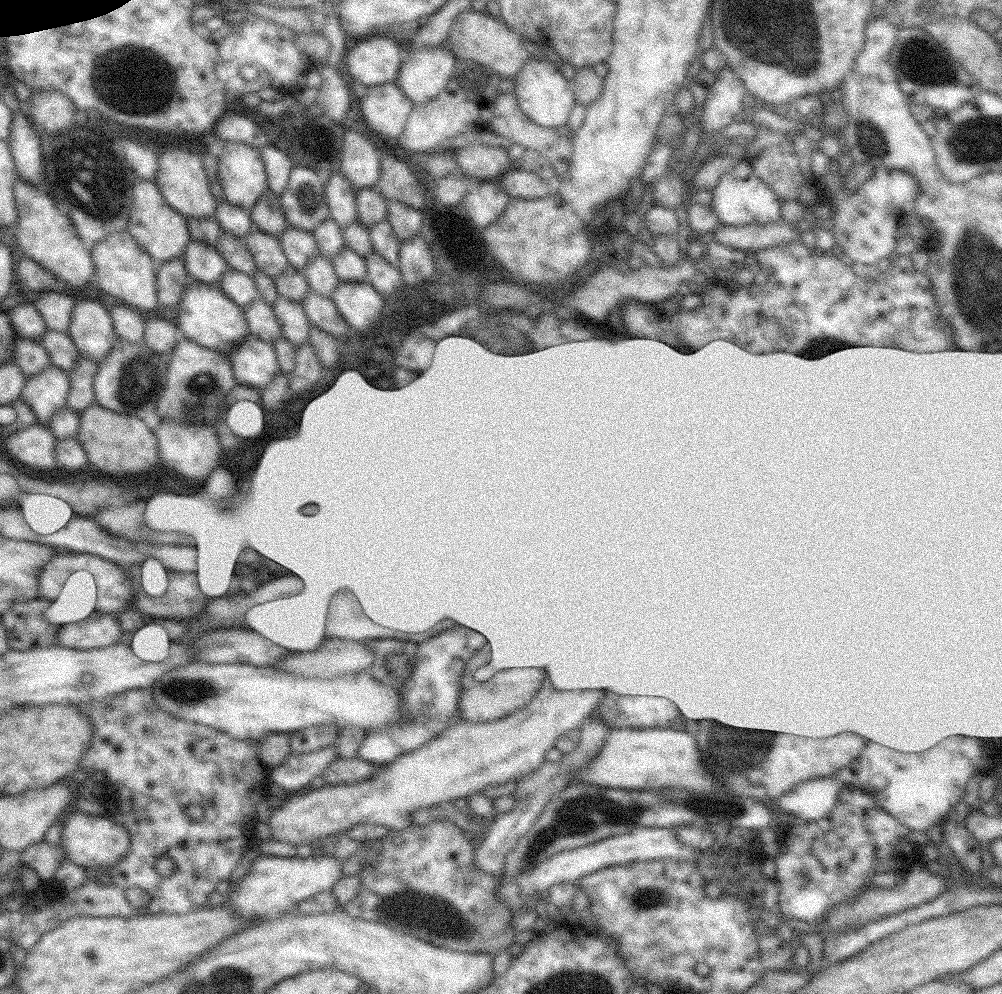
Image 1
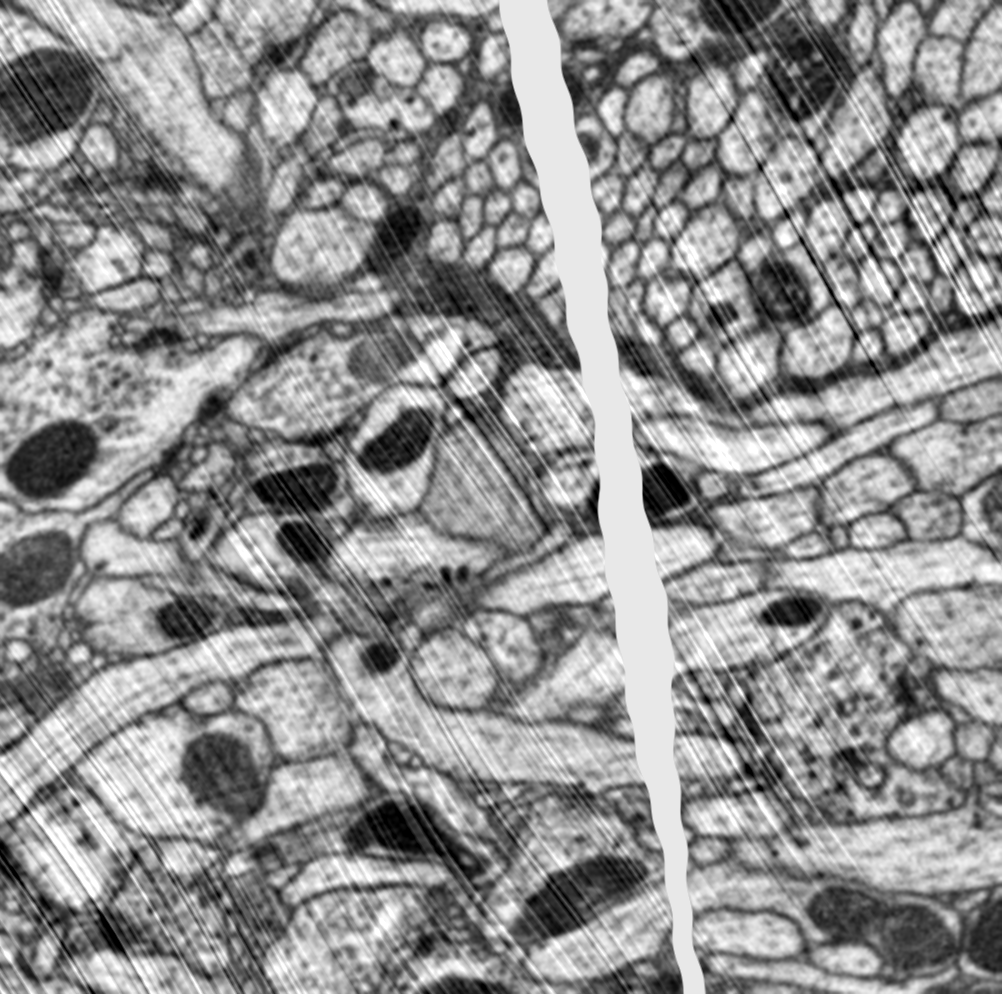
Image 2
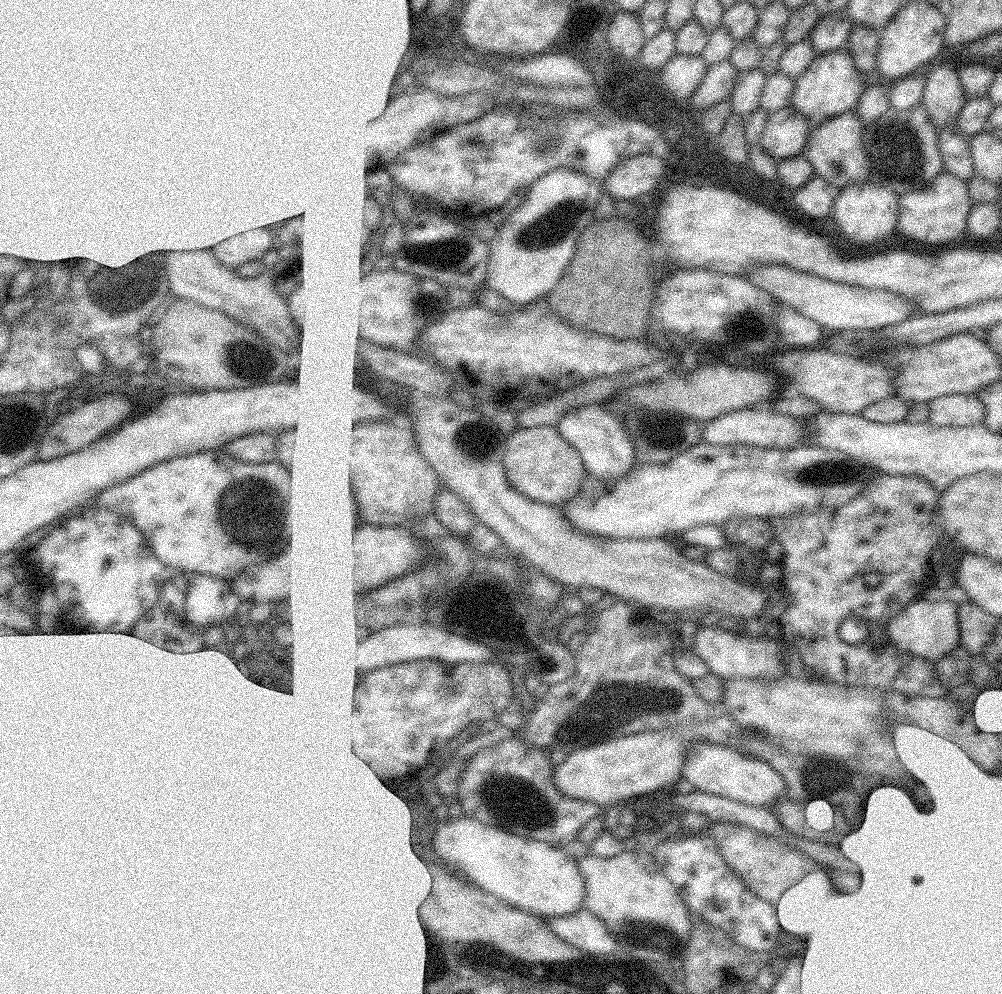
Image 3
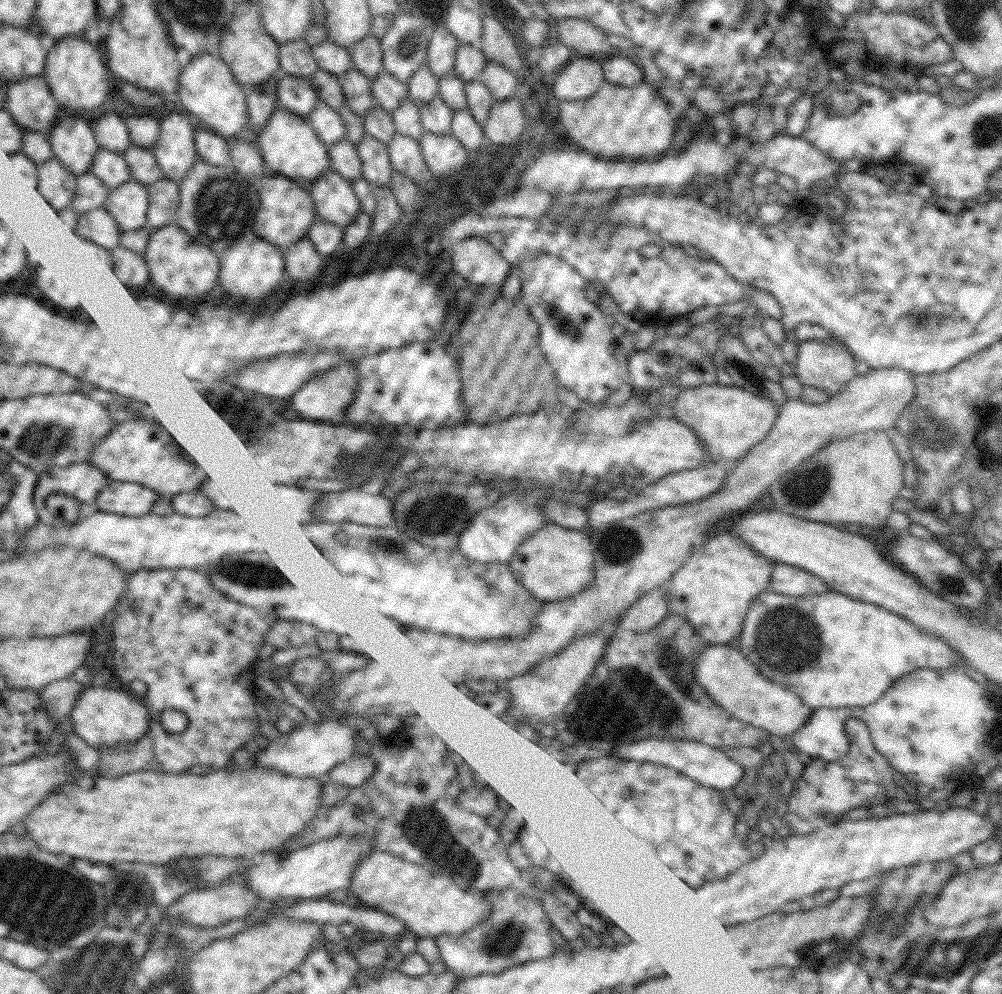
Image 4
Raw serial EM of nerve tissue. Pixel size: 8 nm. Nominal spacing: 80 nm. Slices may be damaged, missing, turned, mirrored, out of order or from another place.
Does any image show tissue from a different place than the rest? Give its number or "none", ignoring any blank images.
none

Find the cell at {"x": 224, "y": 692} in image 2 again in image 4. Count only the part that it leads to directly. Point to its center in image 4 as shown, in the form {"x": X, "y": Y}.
{"x": 788, "y": 580}

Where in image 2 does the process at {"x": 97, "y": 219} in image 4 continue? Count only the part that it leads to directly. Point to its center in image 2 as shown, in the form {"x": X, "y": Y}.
{"x": 911, "y": 297}

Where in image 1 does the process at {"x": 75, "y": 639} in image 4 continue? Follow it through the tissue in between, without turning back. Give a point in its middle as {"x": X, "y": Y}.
{"x": 18, "y": 823}

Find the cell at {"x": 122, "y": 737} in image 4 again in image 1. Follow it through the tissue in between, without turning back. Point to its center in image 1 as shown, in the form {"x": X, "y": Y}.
{"x": 93, "y": 841}

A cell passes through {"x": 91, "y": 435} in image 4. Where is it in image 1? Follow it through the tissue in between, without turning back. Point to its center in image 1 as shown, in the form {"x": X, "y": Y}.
{"x": 3, "y": 572}

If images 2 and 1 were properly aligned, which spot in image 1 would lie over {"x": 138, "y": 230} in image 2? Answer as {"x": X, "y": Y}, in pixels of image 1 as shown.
{"x": 710, "y": 175}

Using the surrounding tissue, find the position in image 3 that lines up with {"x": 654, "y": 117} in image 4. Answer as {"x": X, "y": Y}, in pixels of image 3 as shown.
{"x": 484, "y": 5}

